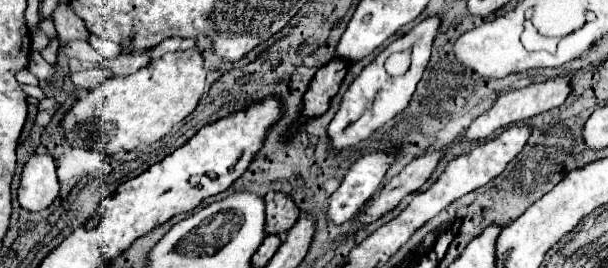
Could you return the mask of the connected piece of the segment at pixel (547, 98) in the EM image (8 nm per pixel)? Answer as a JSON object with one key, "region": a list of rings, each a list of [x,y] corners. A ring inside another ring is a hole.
{"region":[[[559,76],[559,78],[551,78],[551,80],[545,80],[545,82],[531,82],[523,88],[509,88],[507,92],[499,92],[495,102],[483,112],[479,114],[471,124],[469,128],[465,128],[465,132],[461,132],[457,136],[455,142],[473,142],[473,140],[485,140],[489,138],[491,134],[495,134],[497,130],[501,128],[507,128],[511,124],[517,124],[517,122],[525,122],[541,112],[547,112],[547,110],[553,110],[553,108],[559,108],[563,106],[563,102],[567,100],[567,96],[573,92],[573,86],[571,86],[571,76]]]}

